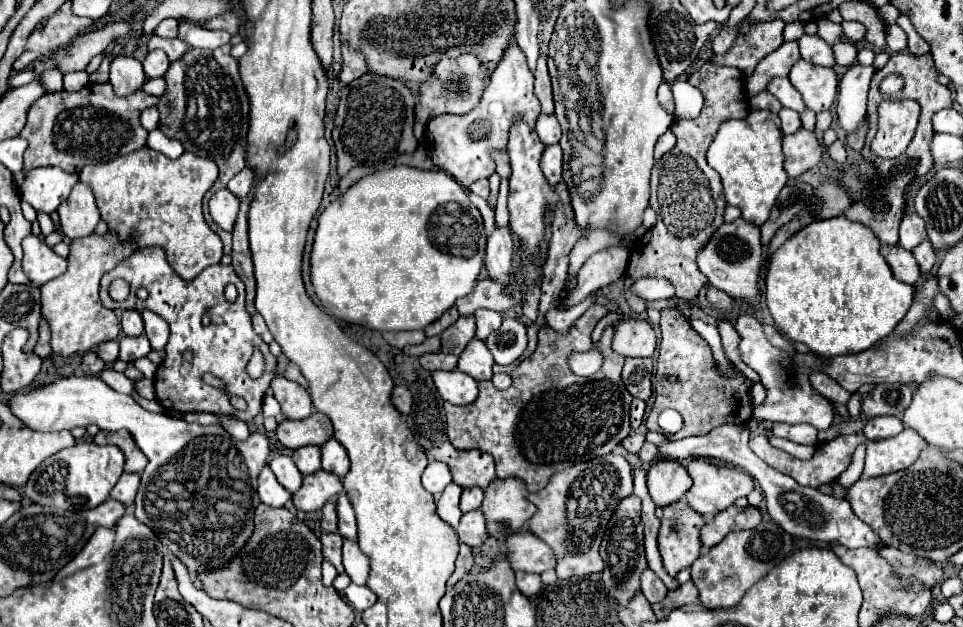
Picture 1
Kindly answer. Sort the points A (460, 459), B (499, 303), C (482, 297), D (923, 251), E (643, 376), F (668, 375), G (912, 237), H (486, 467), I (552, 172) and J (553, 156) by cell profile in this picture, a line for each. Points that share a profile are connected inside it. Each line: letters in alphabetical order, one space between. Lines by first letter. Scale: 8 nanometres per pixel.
A H
B C
D
E
F
G
I J

